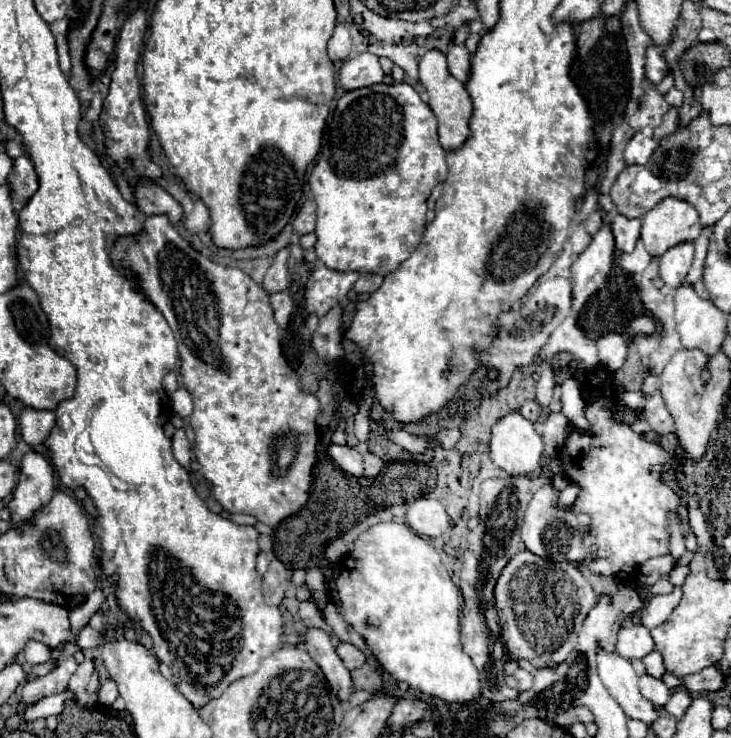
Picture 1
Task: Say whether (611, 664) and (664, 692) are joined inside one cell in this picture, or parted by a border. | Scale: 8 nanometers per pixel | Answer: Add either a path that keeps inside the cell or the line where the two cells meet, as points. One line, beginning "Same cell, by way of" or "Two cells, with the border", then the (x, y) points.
Two cells, with the border (639, 676), (638, 687), (640, 693), (650, 703), (652, 703), (652, 705), (655, 705), (655, 707)

